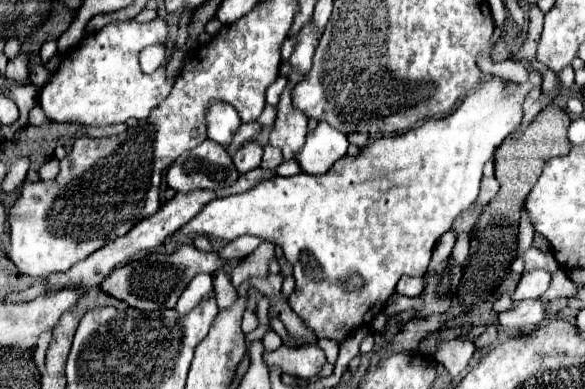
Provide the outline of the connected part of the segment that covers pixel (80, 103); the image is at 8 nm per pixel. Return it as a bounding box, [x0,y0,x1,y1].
[39,16,175,126]

